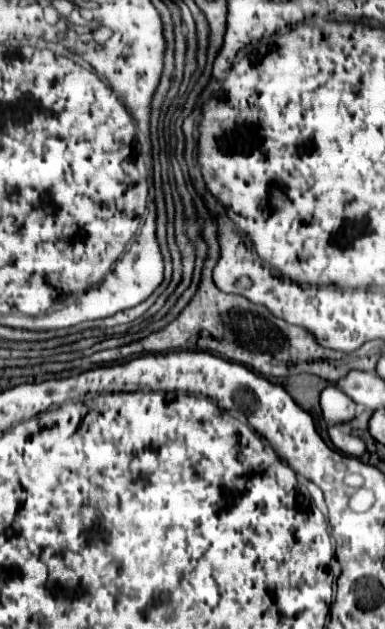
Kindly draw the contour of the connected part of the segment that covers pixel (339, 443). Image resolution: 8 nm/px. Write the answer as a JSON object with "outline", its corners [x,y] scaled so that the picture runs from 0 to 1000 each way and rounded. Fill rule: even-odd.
{"outline":[[[878,676],[857,679],[852,688],[857,688],[862,704],[868,704],[883,717],[894,717],[894,720],[904,720],[904,723],[935,727],[935,723],[951,717],[951,704],[945,704],[935,695],[919,695],[919,692],[909,692],[909,688],[894,688]]]}

